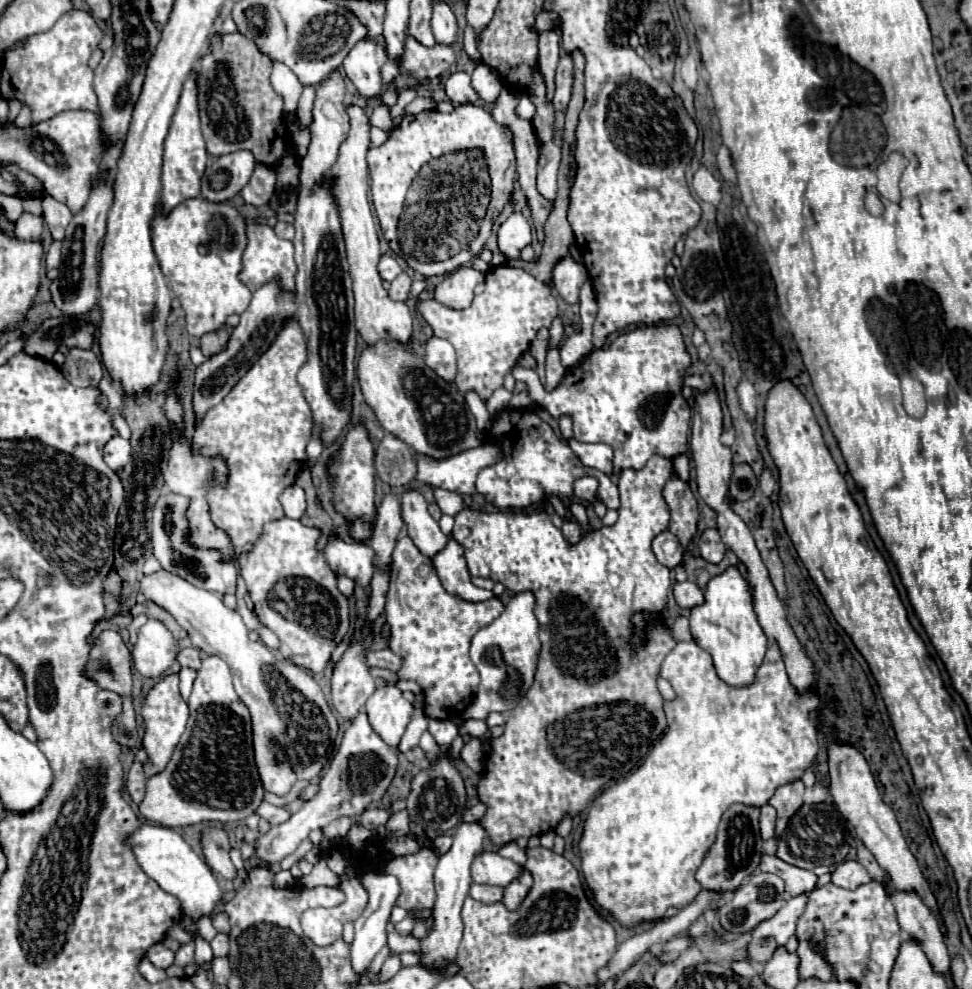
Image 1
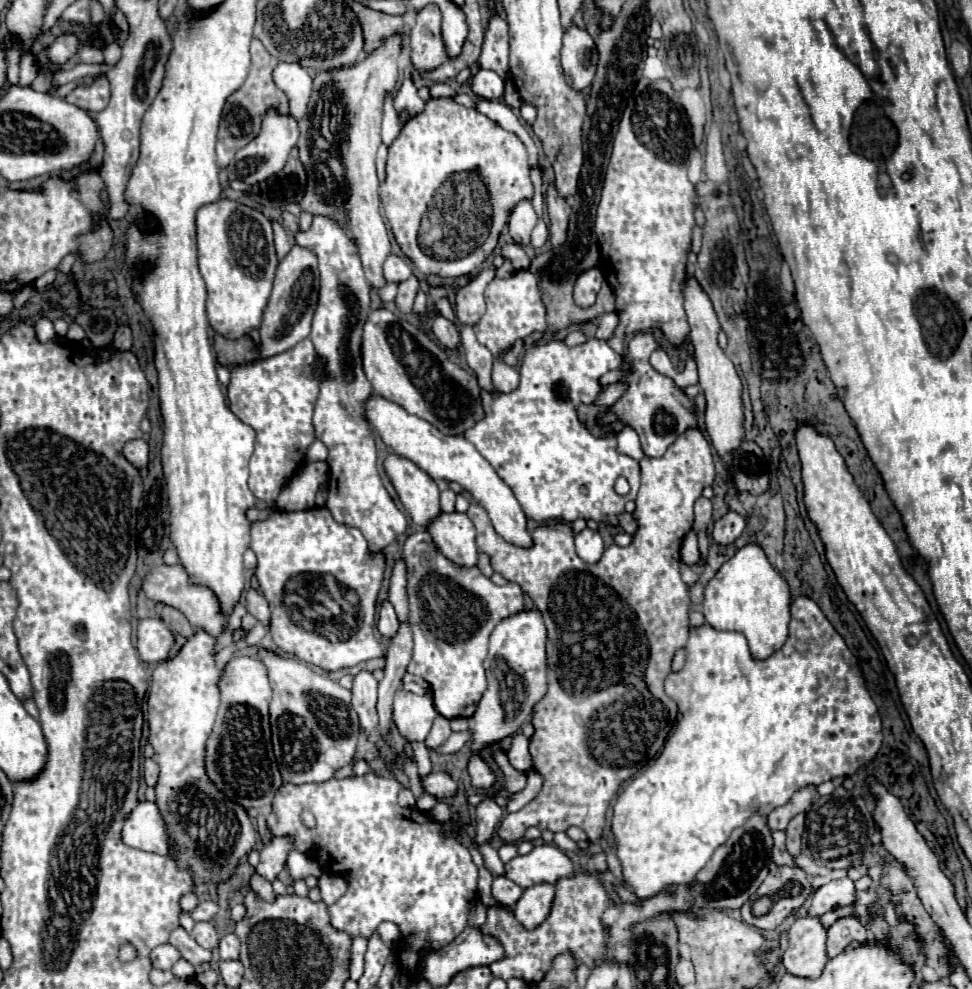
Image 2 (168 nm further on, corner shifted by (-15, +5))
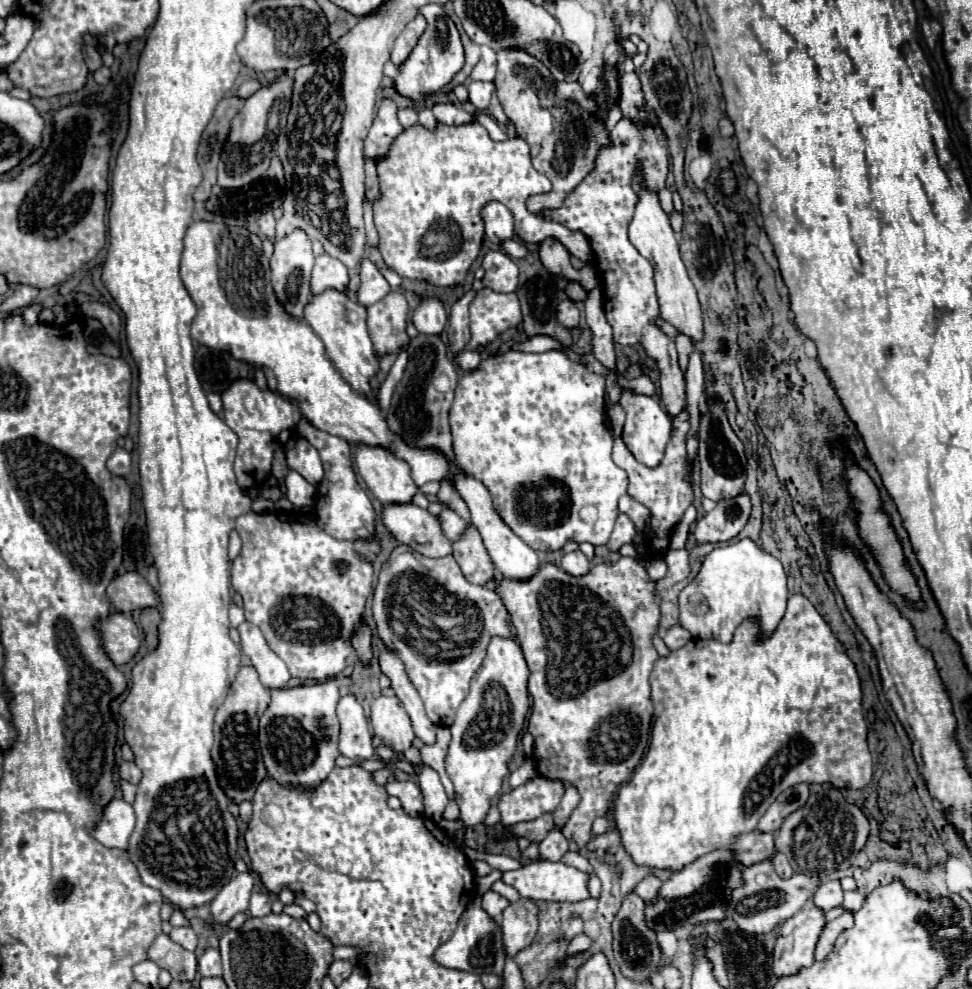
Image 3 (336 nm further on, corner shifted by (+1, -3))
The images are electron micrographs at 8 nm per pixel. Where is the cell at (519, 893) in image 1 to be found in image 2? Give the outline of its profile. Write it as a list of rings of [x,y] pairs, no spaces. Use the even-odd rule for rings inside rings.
[[[536,884],[524,890],[522,898],[514,906],[514,916],[524,928],[528,930],[538,928],[548,918],[552,902],[554,902],[554,886]]]

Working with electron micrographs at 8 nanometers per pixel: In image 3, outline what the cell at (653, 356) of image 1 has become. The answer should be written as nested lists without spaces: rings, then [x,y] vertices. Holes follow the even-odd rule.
[[[624,390],[622,398],[620,398],[620,406],[626,412],[626,422],[624,422],[624,432],[622,432],[622,440],[628,446],[628,450],[634,454],[634,458],[650,468],[654,468],[656,464],[660,464],[662,456],[664,456],[664,448],[670,436],[670,416],[668,412],[658,404],[658,400],[650,398],[650,396],[642,396],[636,394],[632,390]]]

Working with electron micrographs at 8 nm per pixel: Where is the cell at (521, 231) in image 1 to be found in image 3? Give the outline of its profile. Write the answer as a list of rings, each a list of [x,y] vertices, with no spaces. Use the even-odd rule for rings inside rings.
[[[500,202],[486,204],[482,210],[482,218],[484,218],[484,226],[486,226],[486,236],[490,242],[502,244],[516,236],[514,218],[504,204],[500,204]]]

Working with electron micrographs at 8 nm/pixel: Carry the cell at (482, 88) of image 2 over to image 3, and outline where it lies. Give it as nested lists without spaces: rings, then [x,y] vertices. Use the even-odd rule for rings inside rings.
[[[470,82],[468,84],[468,100],[476,106],[476,110],[486,110],[492,98],[494,84],[492,82]]]

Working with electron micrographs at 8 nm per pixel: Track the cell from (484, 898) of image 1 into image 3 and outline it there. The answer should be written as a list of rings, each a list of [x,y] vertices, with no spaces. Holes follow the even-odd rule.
[[[488,890],[488,892],[482,896],[482,908],[484,908],[492,918],[500,918],[500,914],[504,912],[504,908],[506,908],[508,904],[510,904],[510,902],[508,902],[504,896],[496,894],[494,890]]]

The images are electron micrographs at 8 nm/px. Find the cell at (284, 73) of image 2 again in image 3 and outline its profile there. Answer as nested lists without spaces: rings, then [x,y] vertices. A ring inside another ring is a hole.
[[[246,80],[246,82],[242,82],[240,84],[240,88],[236,90],[236,96],[240,96],[240,98],[250,98],[250,94],[254,94],[256,90],[260,90],[262,86],[268,86],[268,84],[264,84],[264,82],[260,82],[260,80]]]

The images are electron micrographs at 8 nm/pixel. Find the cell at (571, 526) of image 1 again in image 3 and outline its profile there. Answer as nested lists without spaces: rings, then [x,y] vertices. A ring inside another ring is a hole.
[[[574,550],[574,552],[562,556],[560,568],[566,570],[568,574],[572,574],[572,576],[582,576],[582,574],[586,574],[590,570],[590,562],[580,550]]]

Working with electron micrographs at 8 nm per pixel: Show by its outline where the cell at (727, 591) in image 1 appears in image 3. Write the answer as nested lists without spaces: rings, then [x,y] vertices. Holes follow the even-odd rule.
[[[742,538],[736,544],[712,550],[698,576],[680,592],[680,626],[694,638],[718,638],[720,642],[730,642],[734,630],[746,618],[754,618],[760,626],[760,634],[768,638],[784,616],[786,600],[786,574],[780,560],[764,552],[750,538]]]

